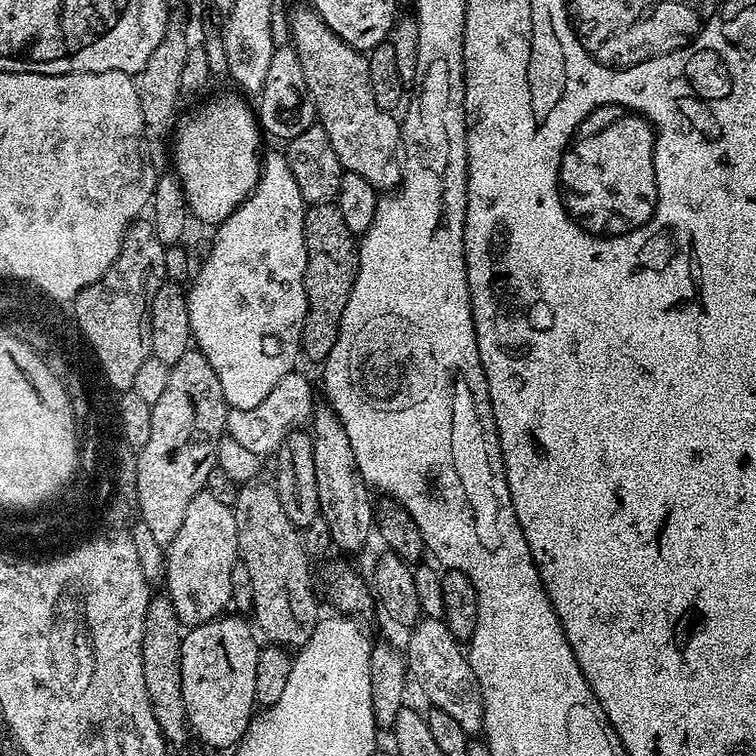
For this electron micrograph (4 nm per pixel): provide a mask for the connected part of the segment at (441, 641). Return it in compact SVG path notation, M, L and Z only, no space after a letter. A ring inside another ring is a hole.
M427 618L421 619L418 624L413 624L407 636L409 652L406 652L406 663L408 674L413 681L416 679L421 694L429 700L427 703L438 710L446 710L446 714L450 714L450 718L457 720L458 726L462 726L464 732L469 734L479 733L484 727L482 690L478 686L478 678L470 666L461 641L456 640L454 634L450 634L448 625L443 620L430 620Z

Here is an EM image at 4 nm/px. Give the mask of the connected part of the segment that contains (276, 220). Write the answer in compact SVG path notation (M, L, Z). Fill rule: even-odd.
M265 151L262 156L260 177L254 186L254 190L238 205L234 214L230 214L230 218L226 218L221 224L215 225L216 237L213 238L212 245L208 248L208 257L202 260L199 265L199 272L195 274L191 281L191 284L193 283L192 288L190 284L187 289L192 339L195 347L200 350L206 361L210 362L210 366L214 368L214 372L218 376L218 382L221 383L222 394L225 395L225 401L229 408L251 410L253 406L258 406L258 402L262 402L262 398L266 398L266 394L270 394L270 390L274 390L274 386L278 386L278 382L282 382L282 378L286 378L295 369L292 367L296 364L296 356L301 355L300 335L308 309L308 299L304 289L304 275L306 274L306 262L308 261L306 258L306 242L304 241L305 211L306 205L302 194L298 190L298 182L294 182L294 173L290 171L290 162L287 155L283 151Z

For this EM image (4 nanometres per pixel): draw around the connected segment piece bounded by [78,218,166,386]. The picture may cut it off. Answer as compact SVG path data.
M141 218L123 236L122 250L98 286L86 290L78 300L78 316L90 340L98 346L103 367L116 386L126 386L136 368L151 356L146 337L146 315L150 297L165 278L165 250L149 219Z

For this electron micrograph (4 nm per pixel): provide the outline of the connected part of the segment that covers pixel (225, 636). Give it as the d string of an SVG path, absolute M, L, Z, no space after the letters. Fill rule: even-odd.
M221 614L183 633L181 686L191 735L208 748L232 750L254 719L252 708L257 707L254 678L258 678L261 645L256 644L257 633L251 623L248 625L240 616L228 615Z

